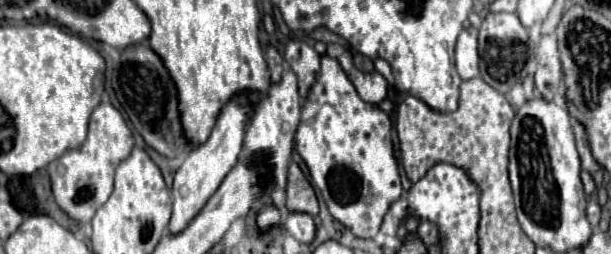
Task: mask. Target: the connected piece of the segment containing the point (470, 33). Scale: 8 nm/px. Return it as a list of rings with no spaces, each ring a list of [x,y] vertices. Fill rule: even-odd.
[[[466,28],[456,42],[456,70],[462,80],[478,76],[478,30]]]

